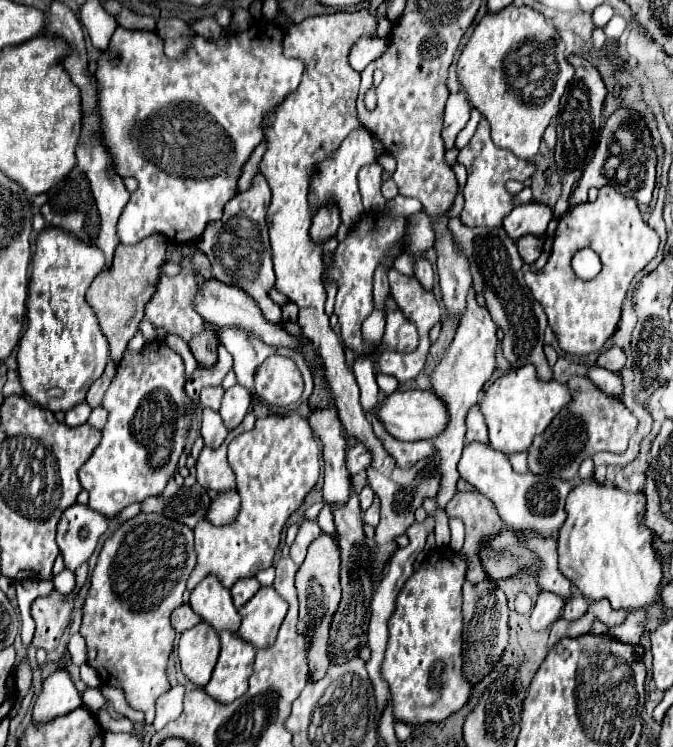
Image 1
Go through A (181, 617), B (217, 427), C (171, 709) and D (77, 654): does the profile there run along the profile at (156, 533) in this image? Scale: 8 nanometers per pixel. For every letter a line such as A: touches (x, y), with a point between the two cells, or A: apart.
A: touches (169, 618)
B: apart
C: touches (156, 701)
D: touches (85, 645)

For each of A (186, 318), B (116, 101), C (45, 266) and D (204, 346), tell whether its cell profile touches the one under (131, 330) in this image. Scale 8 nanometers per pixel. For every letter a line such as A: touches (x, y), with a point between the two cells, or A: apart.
A: touches (152, 295)
B: touches (147, 237)
C: touches (95, 314)
D: apart

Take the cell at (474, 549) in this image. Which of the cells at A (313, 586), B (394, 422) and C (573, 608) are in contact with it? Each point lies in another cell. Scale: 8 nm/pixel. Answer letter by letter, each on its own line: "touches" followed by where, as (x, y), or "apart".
A: apart
B: apart
C: apart

